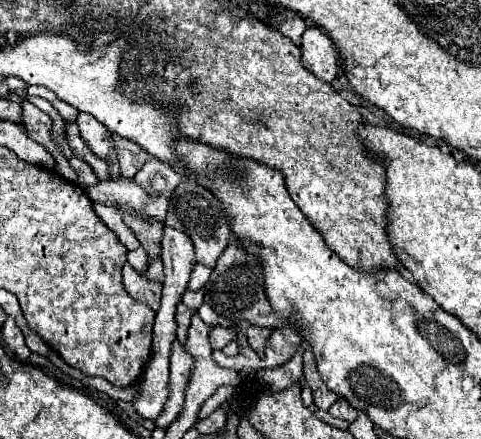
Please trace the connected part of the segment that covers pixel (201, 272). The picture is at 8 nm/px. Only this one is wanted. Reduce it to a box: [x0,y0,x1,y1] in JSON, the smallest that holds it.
[188,263,212,291]

